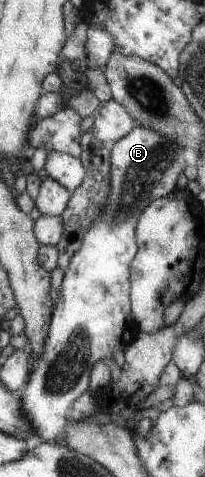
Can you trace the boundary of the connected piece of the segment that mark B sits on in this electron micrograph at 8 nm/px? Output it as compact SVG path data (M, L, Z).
M137 124L126 136L111 144L111 187L107 209L101 219L97 219L89 231L81 247L69 261L62 284L58 290L58 301L54 305L47 339L41 355L37 357L31 368L27 383L17 391L20 407L25 411L25 419L31 429L37 433L38 440L53 442L57 437L65 438L65 425L73 402L89 389L90 373L97 361L105 361L115 357L118 351L124 352L127 346L138 337L140 329L133 319L130 298L131 261L139 251L136 229L139 215L154 199L165 197L176 188L177 179L187 166L185 149L177 143L165 139L157 131Z

